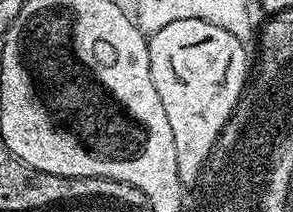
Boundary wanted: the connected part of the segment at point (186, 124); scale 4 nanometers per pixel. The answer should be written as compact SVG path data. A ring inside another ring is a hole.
M176 19L148 37L151 78L175 137L182 185L200 181L210 154L230 118L251 66L244 41L203 19Z

